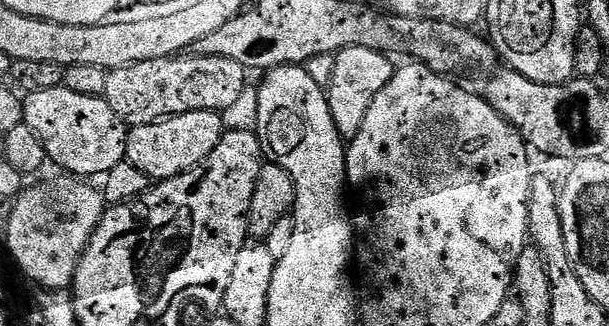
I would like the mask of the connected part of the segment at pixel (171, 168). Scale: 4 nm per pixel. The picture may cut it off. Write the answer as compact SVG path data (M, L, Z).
M216 110L175 114L171 118L162 118L160 122L132 127L125 140L125 157L151 180L174 178L194 170L203 159L211 156L222 133L221 114Z

